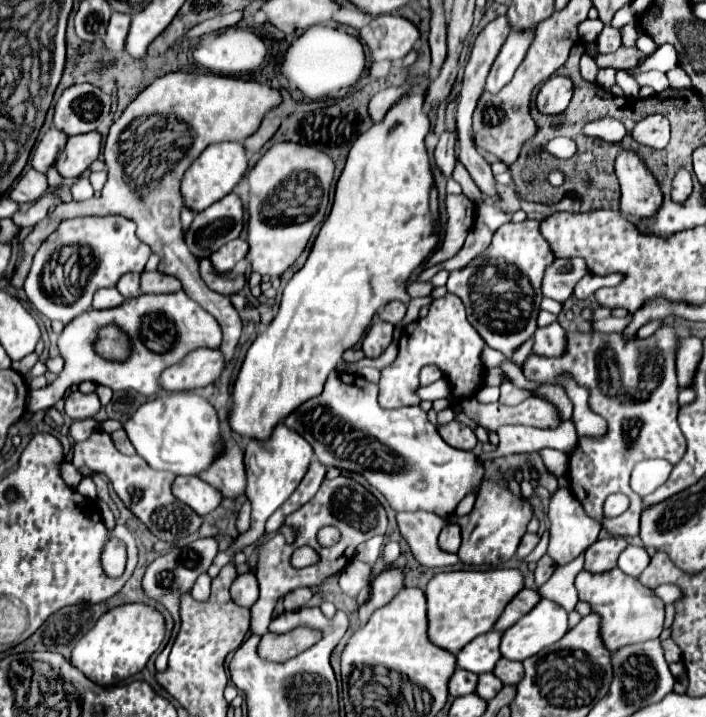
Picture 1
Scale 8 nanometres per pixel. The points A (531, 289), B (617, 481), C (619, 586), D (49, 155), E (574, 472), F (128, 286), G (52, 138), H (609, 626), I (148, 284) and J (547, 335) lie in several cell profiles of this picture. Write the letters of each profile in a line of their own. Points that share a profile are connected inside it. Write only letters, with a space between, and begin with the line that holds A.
A
B E
C H
D G
F
I
J

